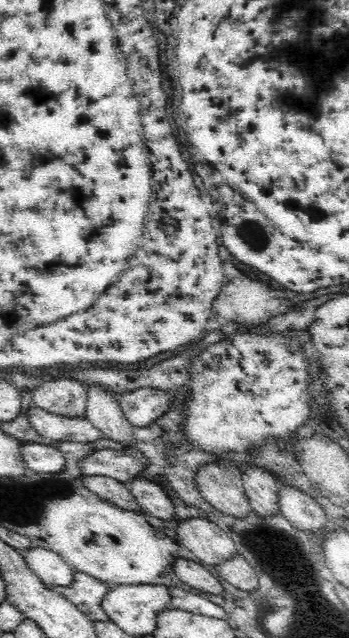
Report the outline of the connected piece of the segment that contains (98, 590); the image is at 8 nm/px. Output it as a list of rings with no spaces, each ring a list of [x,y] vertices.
[[[74,572],[71,586],[52,586],[55,591],[60,591],[81,613],[91,621],[107,621],[109,616],[101,607],[105,594],[109,591],[107,584],[92,575],[83,572]]]

